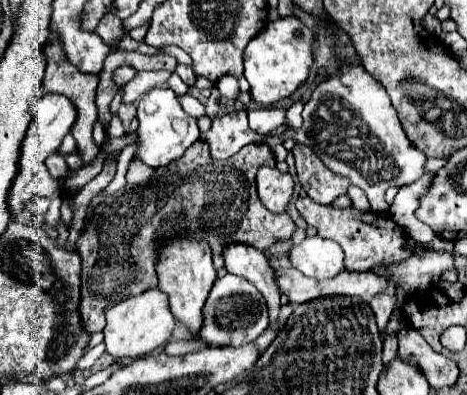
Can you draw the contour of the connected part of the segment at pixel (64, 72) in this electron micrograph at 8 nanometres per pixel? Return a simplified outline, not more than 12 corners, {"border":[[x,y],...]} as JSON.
{"border":[[57,41],[45,48],[45,92],[63,92],[77,108],[71,134],[83,164],[99,146],[97,120],[97,74],[69,64]]}

